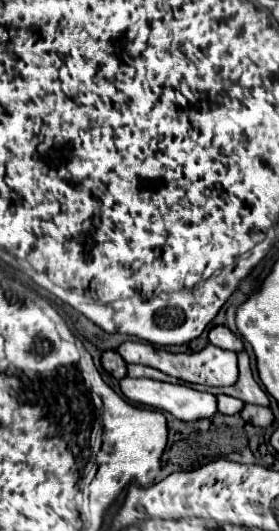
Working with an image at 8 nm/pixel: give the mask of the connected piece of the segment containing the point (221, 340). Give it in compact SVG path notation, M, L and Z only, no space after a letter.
M219 325L219 327L211 329L211 331L209 331L209 341L211 341L215 347L225 349L225 351L233 351L233 353L243 351L241 339L237 339L225 325Z

